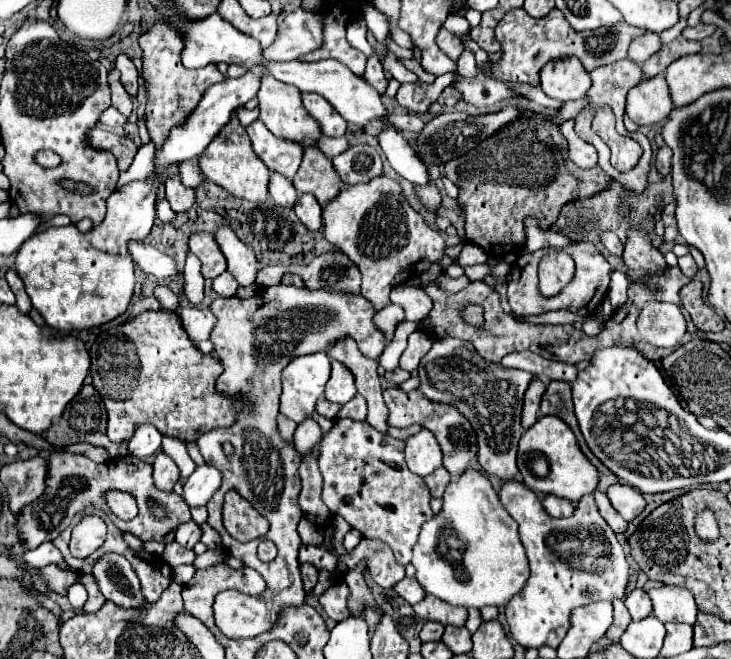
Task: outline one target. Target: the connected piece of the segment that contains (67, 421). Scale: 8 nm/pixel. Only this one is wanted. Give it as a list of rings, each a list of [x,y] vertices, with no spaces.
[[[89,384],[89,386],[83,386],[81,392],[67,404],[65,412],[61,414],[61,418],[45,432],[45,440],[49,444],[53,444],[53,446],[71,446],[71,444],[77,444],[77,442],[87,442],[87,444],[105,448],[109,455],[125,455],[127,450],[124,444],[111,442],[107,438],[107,434],[105,434],[105,428],[107,428],[105,406],[103,406],[101,398],[97,396],[97,390]]]

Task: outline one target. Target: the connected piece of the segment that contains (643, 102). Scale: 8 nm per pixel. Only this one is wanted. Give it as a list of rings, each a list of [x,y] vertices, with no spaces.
[[[663,74],[641,80],[627,94],[627,116],[639,126],[663,122],[671,110],[673,102]]]

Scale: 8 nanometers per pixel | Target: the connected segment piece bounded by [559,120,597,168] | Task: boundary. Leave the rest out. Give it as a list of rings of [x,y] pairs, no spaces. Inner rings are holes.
[[[567,120],[565,124],[559,126],[561,134],[567,140],[567,150],[569,150],[569,158],[573,164],[577,164],[579,168],[593,168],[597,164],[597,154],[595,148],[591,144],[585,144],[575,132],[573,132],[573,120]]]

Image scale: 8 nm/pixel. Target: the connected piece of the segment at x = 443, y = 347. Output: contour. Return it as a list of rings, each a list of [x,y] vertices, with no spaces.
[[[443,338],[435,340],[431,350],[421,358],[419,364],[421,392],[433,400],[443,404],[453,404],[477,432],[479,442],[479,464],[489,476],[497,476],[501,480],[513,480],[517,470],[517,444],[523,434],[521,428],[521,408],[523,394],[535,374],[503,368],[501,364],[485,362],[471,342],[463,342],[459,338]]]

